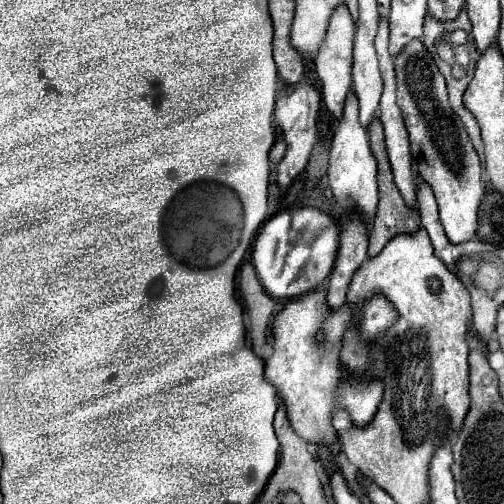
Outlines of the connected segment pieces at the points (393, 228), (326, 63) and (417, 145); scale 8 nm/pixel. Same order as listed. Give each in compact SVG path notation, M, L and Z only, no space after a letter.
M373 120L373 124L369 124L367 128L369 132L369 140L371 140L371 150L373 150L373 156L377 158L377 164L379 164L379 170L377 170L377 184L379 184L379 206L377 206L377 214L375 214L375 220L373 220L373 226L371 226L371 232L369 232L369 256L377 256L383 246L397 234L403 234L403 232L415 232L421 224L419 220L419 212L415 208L409 208L405 204L405 200L401 198L395 182L393 182L393 172L391 172L391 164L389 164L389 158L387 158L387 152L385 152L385 142L383 142L383 126L379 120Z
M341 2L333 16L329 18L329 32L325 36L325 44L321 44L317 56L315 56L315 68L317 76L321 80L321 94L327 110L339 118L343 112L343 104L347 98L347 92L351 88L351 50L353 50L353 36L355 36L355 24L349 16L349 8L345 8L345 2Z
M421 40L409 42L399 56L393 58L397 76L397 106L403 112L403 120L411 140L411 154L417 164L417 172L431 186L437 206L439 220L445 236L453 244L467 242L477 230L477 210L483 198L481 184L481 160L461 124L457 114L447 102L445 78L437 70L435 60L429 56Z

